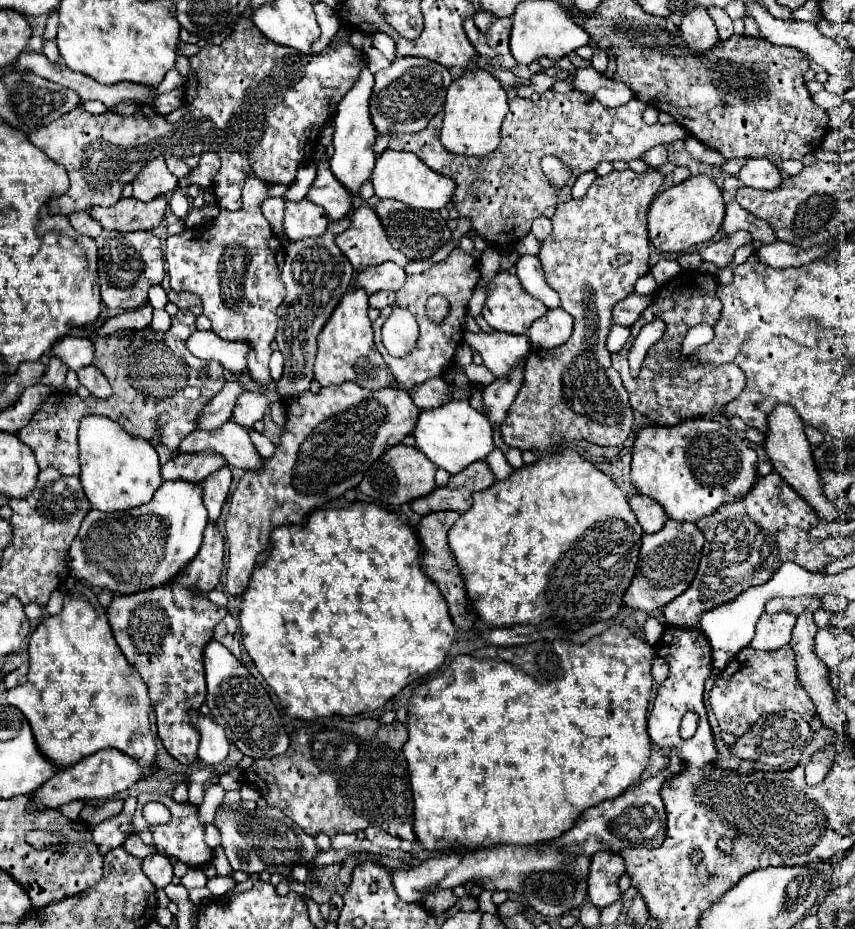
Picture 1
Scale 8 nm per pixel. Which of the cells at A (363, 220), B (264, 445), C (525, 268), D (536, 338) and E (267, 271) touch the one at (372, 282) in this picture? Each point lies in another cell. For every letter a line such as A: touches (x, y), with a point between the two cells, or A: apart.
A: touches (381, 263)
B: apart
C: apart
D: apart
E: apart

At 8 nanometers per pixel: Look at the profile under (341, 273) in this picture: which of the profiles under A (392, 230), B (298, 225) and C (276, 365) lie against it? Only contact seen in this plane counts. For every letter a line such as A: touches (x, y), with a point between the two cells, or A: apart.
A: apart
B: touches (310, 237)
C: touches (283, 364)

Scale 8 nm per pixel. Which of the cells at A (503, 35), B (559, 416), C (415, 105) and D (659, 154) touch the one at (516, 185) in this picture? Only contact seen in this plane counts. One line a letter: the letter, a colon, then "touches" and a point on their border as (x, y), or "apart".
A: apart
B: touches (556, 205)
C: touches (420, 129)
D: touches (651, 147)

